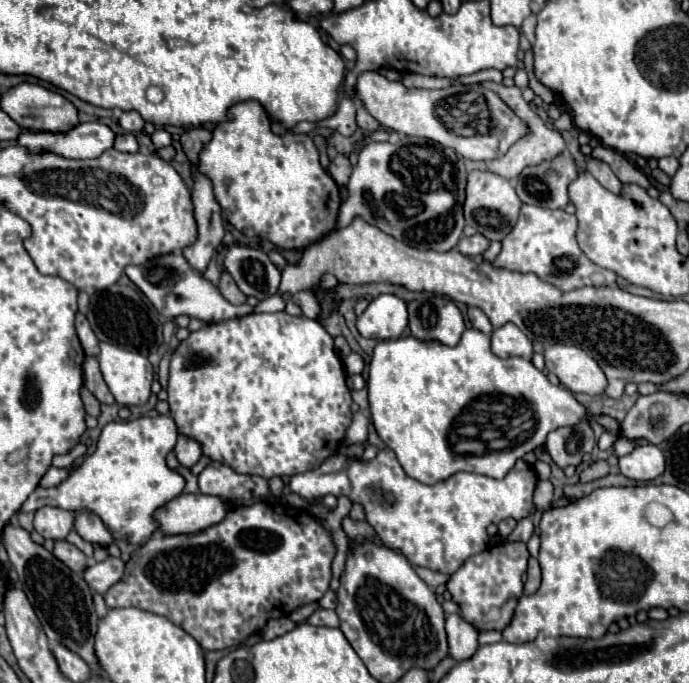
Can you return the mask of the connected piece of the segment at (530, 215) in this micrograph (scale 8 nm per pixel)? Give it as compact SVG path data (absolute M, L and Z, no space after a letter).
M522 206L520 218L512 232L502 240L502 252L494 260L496 268L506 268L514 272L534 272L542 280L556 284L558 288L572 290L584 286L614 286L616 274L604 270L590 262L576 242L576 216L566 214L564 210L550 210L540 206Z

